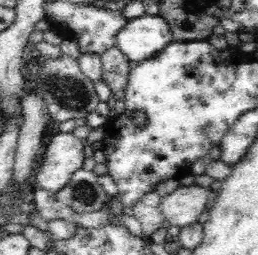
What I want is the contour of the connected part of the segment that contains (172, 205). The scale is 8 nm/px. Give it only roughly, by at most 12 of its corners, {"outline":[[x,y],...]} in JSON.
{"outline":[[193,184],[162,197],[165,222],[180,229],[209,209],[210,188]]}

